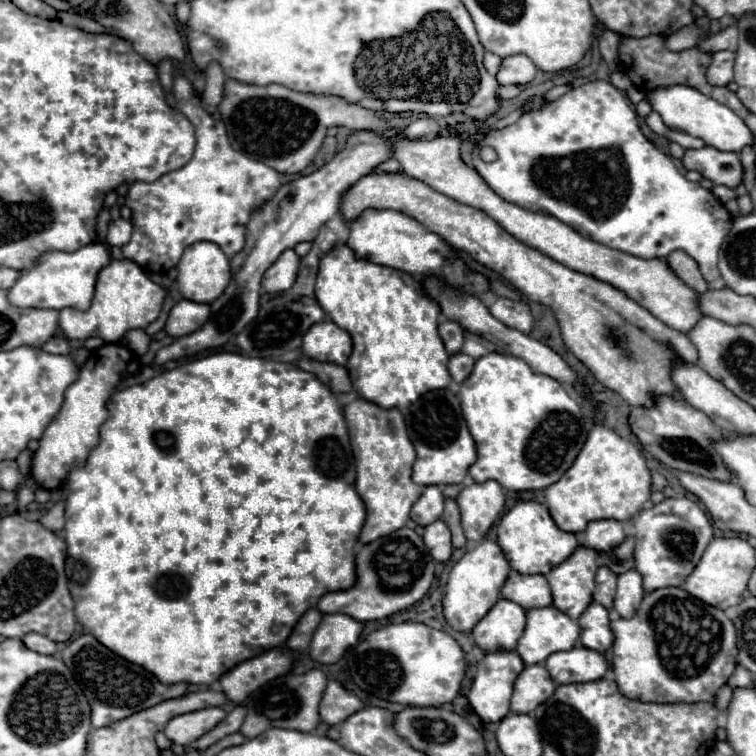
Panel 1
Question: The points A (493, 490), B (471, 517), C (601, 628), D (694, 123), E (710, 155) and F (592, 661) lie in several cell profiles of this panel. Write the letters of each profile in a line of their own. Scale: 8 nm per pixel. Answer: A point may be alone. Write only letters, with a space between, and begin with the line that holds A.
A B
C
D
E
F

